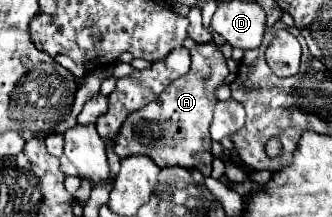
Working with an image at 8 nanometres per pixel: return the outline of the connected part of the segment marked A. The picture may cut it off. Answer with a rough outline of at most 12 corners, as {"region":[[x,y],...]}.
{"region":[[214,44],[124,122],[114,152],[212,172],[208,126],[228,76]]}

